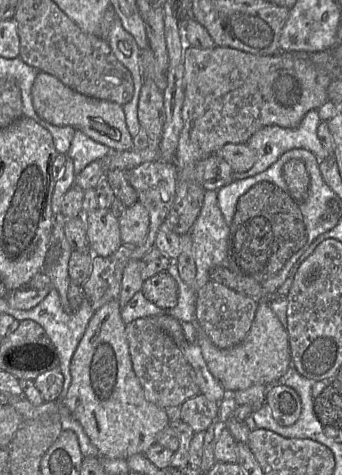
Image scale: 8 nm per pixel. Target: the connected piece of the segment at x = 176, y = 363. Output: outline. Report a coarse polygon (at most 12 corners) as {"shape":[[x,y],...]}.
{"shape":[[148,318],[125,329],[145,397],[166,409],[200,394],[194,369]]}

